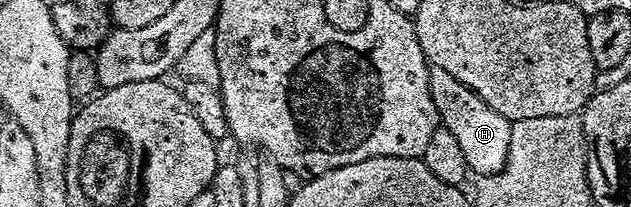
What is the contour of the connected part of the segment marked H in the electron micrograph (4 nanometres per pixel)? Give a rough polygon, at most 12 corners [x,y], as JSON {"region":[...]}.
{"region":[[443,67],[431,97],[467,159],[490,177],[507,163],[511,123]]}

